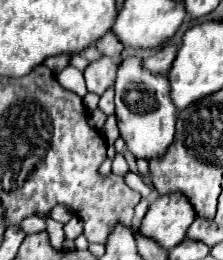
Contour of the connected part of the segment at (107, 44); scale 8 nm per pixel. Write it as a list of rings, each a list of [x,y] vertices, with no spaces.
[[[110,30],[108,34],[104,34],[104,36],[98,40],[96,48],[98,48],[104,56],[110,56],[110,58],[114,58],[114,60],[120,60],[120,54],[122,54],[124,44],[122,44],[122,42],[116,38],[116,34]]]

